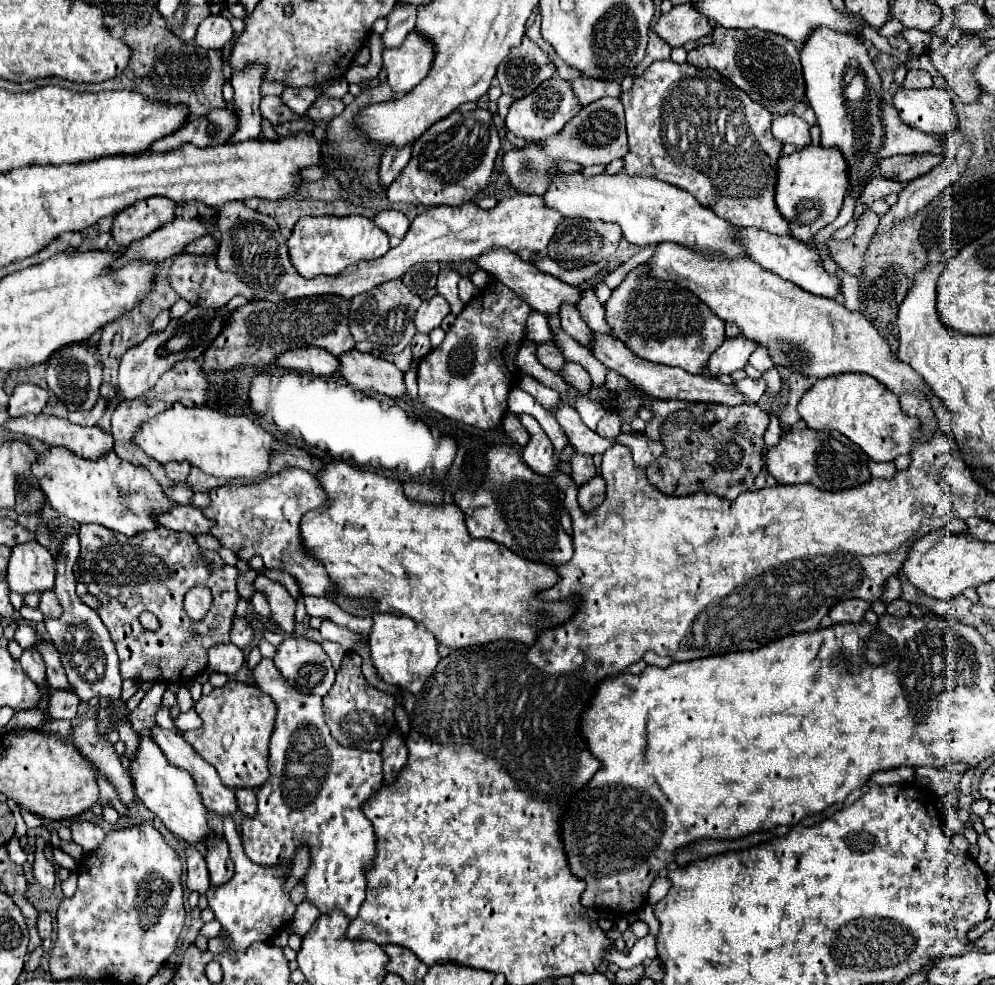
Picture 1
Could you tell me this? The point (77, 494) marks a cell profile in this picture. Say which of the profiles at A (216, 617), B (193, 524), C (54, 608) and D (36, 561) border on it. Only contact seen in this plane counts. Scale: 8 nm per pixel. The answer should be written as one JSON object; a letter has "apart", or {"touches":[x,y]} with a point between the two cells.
{"A":{"touches":[119,531]},"B":{"touches":[162,513]},"C":"apart","D":"apart"}

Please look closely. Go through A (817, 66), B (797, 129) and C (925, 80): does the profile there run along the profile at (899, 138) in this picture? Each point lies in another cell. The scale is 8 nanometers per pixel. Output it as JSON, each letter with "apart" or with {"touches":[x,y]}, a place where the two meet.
{"A":{"touches":[882,128]},"B":"apart","C":"apart"}

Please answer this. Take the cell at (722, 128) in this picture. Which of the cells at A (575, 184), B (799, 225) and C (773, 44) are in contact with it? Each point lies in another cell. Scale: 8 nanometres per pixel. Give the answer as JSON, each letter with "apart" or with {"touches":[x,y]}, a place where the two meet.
{"A":{"touches":[685,191]},"B":{"touches":[775,196]},"C":{"touches":[734,84]}}

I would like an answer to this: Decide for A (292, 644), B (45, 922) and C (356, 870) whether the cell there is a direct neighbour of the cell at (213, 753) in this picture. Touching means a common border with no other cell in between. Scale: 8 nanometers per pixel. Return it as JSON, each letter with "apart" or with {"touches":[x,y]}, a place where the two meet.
{"A":"apart","B":"apart","C":{"touches":[271,734]}}

